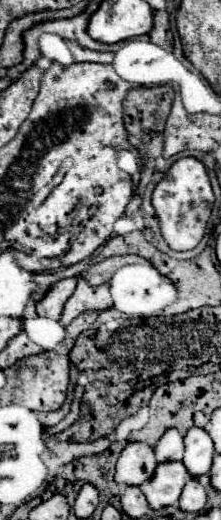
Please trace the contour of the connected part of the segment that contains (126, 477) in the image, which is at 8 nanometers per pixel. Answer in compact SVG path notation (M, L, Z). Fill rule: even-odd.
M141 441L129 443L117 459L115 479L127 485L141 485L153 475L155 465L157 465L155 453L147 443Z

